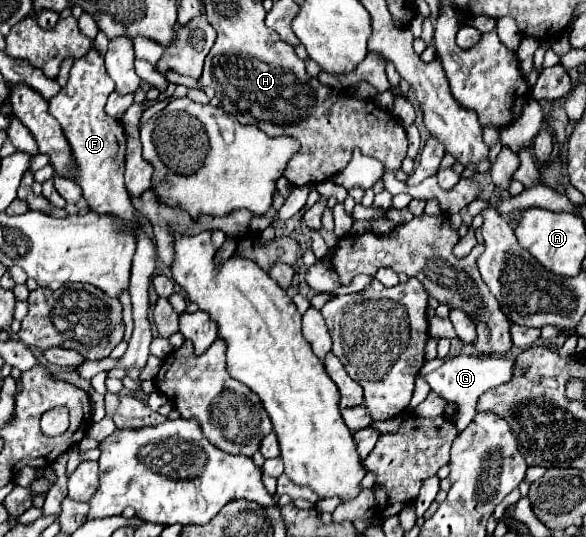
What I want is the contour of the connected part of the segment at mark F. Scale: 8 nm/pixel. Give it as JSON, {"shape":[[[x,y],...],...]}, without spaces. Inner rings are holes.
{"shape":[[[92,48],[86,58],[74,62],[68,84],[50,100],[50,114],[60,122],[62,132],[70,144],[74,158],[72,178],[76,184],[80,184],[90,210],[116,214],[132,224],[138,224],[134,206],[124,186],[126,134],[120,122],[104,112],[106,98],[112,90],[114,82],[104,68],[104,58]]]}

